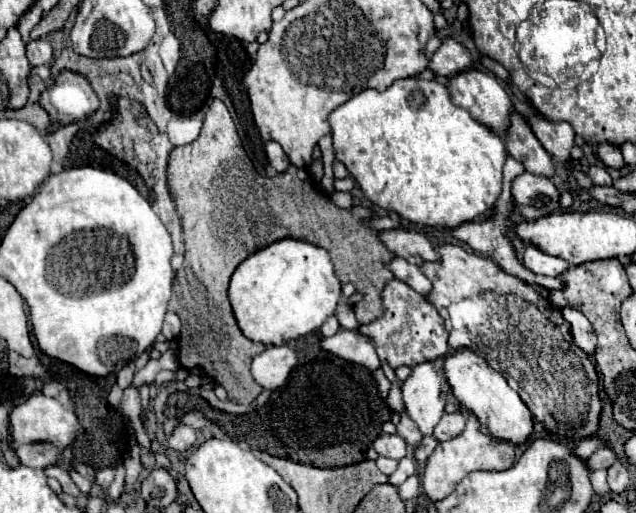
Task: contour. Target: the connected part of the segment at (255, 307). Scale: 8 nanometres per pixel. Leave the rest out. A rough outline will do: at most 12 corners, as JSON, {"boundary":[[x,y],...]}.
{"boundary":[[285,237],[235,269],[247,339],[283,345],[335,313],[327,249]]}

